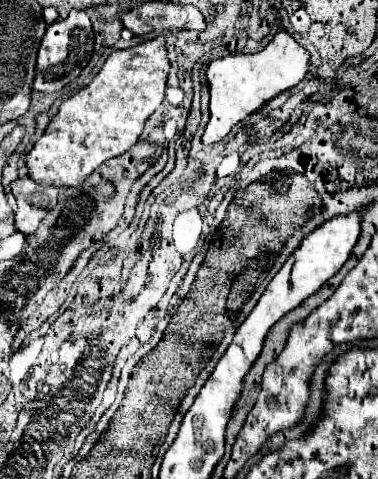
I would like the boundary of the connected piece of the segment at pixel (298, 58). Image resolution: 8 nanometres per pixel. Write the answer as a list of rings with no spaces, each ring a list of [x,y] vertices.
[[[280,27],[274,39],[258,53],[236,53],[212,61],[206,69],[206,79],[210,87],[210,121],[204,129],[202,143],[212,145],[216,141],[222,141],[238,121],[246,119],[262,103],[298,85],[306,75],[308,61],[310,53],[284,27]]]

